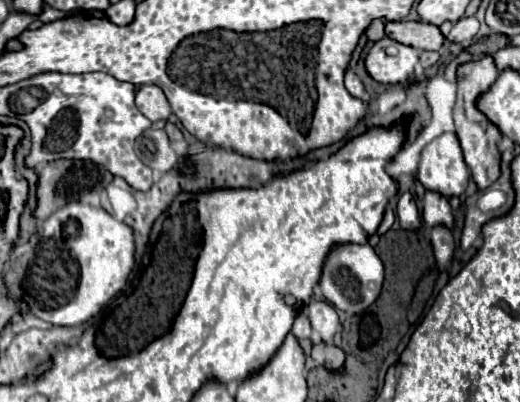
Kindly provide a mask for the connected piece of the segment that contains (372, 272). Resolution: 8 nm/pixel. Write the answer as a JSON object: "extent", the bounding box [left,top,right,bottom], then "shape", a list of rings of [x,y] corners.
{"extent":[318,245,384,315],"shape":[[[334,245],[334,249],[330,249],[324,261],[318,287],[322,289],[326,301],[332,303],[336,309],[342,309],[350,315],[358,315],[364,313],[376,301],[382,289],[382,281],[384,267],[370,245]]]}

